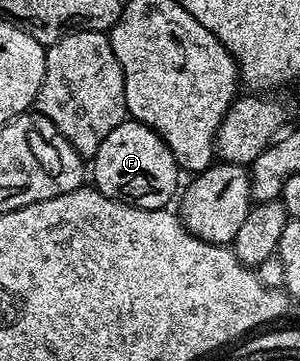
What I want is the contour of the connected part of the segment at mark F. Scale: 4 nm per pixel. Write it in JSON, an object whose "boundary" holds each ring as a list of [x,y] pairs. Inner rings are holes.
{"boundary":[[[134,120],[117,124],[117,128],[113,128],[113,132],[105,136],[105,140],[101,140],[93,165],[95,165],[94,189],[113,200],[137,208],[162,210],[170,207],[180,189],[181,171],[165,140],[161,140],[161,136],[157,136],[157,132],[150,130],[145,124]]]}

